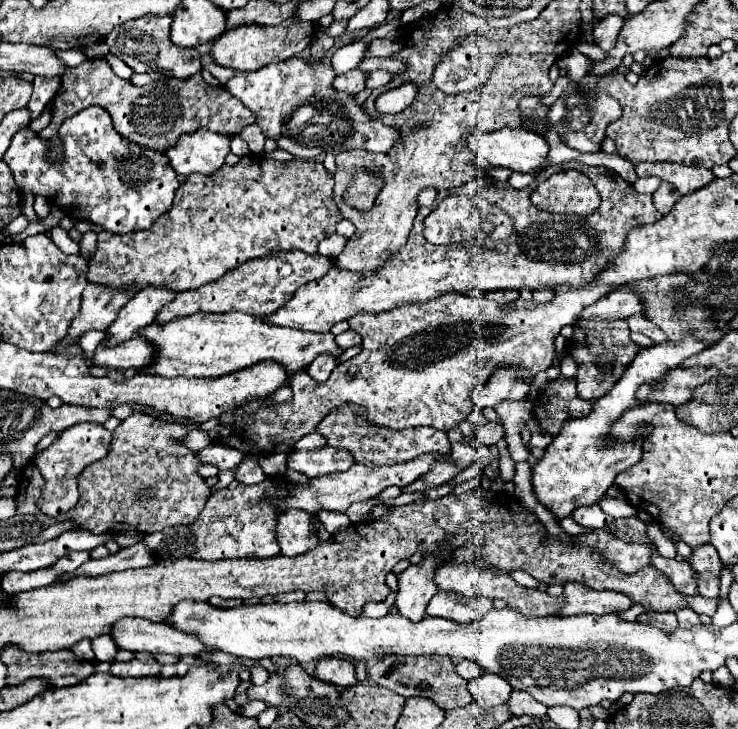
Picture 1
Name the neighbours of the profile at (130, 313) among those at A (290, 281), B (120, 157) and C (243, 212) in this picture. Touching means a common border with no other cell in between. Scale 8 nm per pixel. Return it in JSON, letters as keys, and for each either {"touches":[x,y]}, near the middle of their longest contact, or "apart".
{"A":{"touches":[163,306]},"B":"apart","C":{"touches":[156,286]}}

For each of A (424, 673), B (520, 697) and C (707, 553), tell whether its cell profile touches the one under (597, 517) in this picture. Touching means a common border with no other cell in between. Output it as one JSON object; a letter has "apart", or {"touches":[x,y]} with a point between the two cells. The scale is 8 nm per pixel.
{"A":"apart","B":"apart","C":"apart"}

